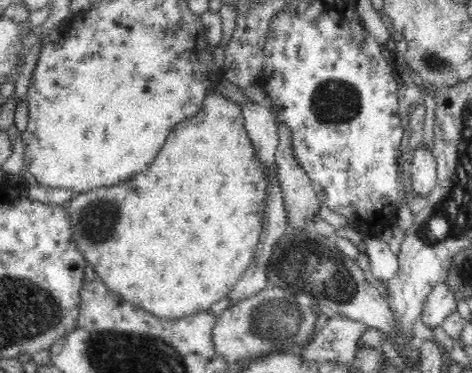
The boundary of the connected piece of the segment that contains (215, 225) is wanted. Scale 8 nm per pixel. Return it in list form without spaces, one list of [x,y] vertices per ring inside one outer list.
[[[215,90],[208,93],[193,117],[180,121],[175,129],[167,136],[163,149],[155,157],[155,161],[143,171],[136,173],[129,185],[112,185],[108,188],[93,188],[76,194],[71,201],[63,206],[69,215],[69,222],[73,225],[73,240],[77,242],[77,250],[85,256],[89,265],[94,267],[98,280],[101,280],[109,290],[119,293],[127,301],[139,306],[151,314],[161,318],[181,318],[197,312],[206,312],[211,305],[221,301],[231,293],[233,286],[245,273],[245,270],[253,263],[256,247],[263,227],[265,214],[265,199],[267,199],[267,187],[269,187],[269,172],[267,168],[257,160],[255,146],[245,130],[242,108],[227,99],[226,92]]]

